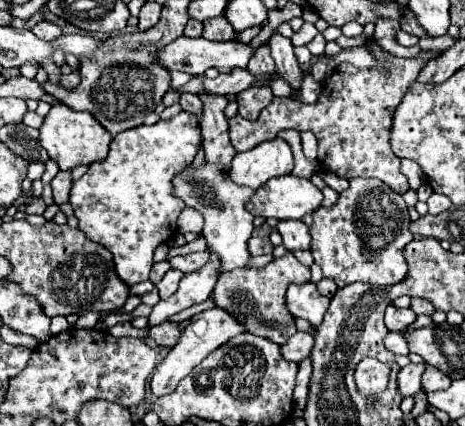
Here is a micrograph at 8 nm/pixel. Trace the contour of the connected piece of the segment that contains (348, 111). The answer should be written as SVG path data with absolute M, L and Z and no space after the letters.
M374 42L367 43L370 51L374 55L380 56L380 62L384 60L386 66L374 66L372 70L360 70L356 66L338 66L334 70L334 74L322 84L322 94L318 98L318 102L314 104L302 104L296 102L294 98L274 98L260 114L260 118L256 122L250 122L242 116L234 116L228 122L230 128L230 140L236 152L246 152L254 146L258 146L264 140L272 140L278 136L280 130L284 128L294 128L298 132L306 132L310 130L316 138L318 138L318 162L328 168L330 172L350 180L356 176L362 178L380 178L382 182L386 182L394 192L404 194L410 186L406 176L400 172L400 158L390 150L390 126L392 126L392 114L396 110L396 106L400 104L400 100L404 98L406 90L410 88L410 84L416 80L416 76L420 74L420 70L426 66L428 60L436 58L436 54L440 50L432 50L432 52L420 52L416 58L396 58L392 54L388 54L386 50L380 48Z

